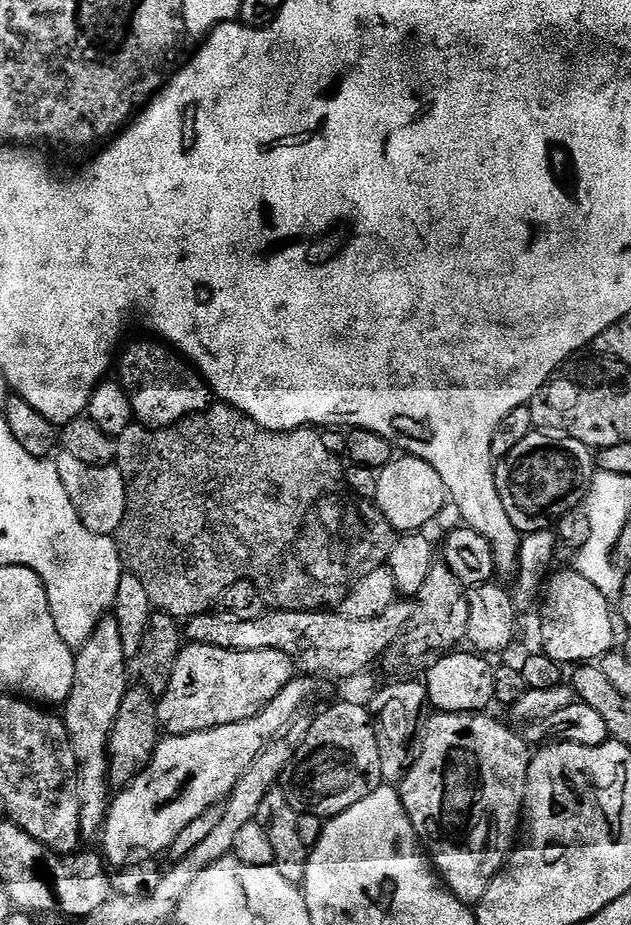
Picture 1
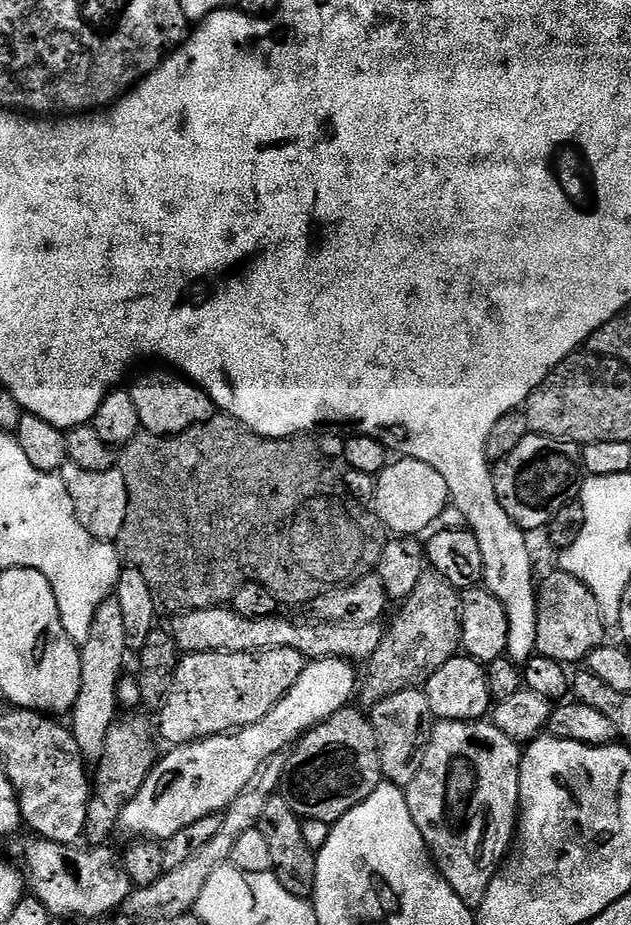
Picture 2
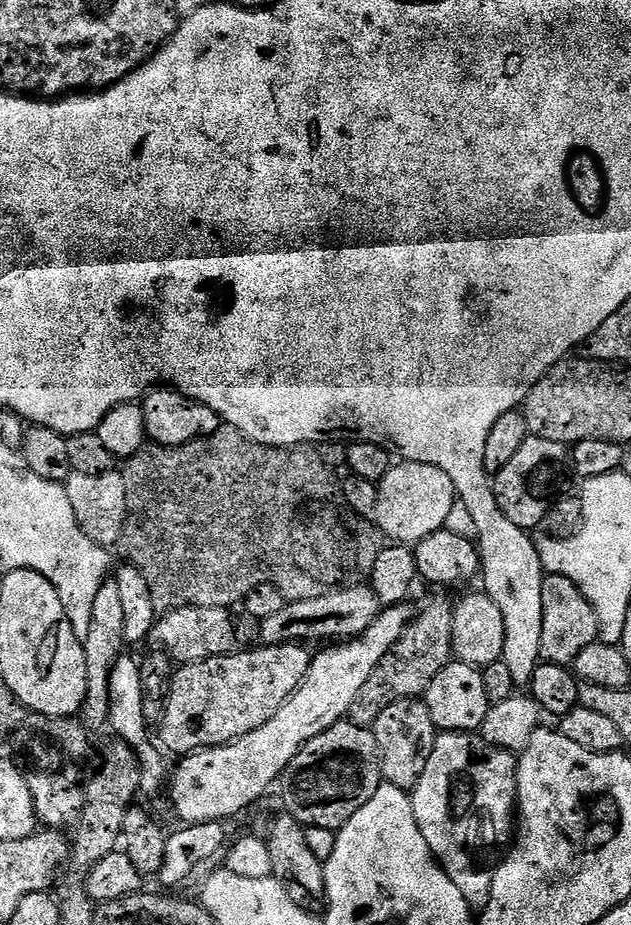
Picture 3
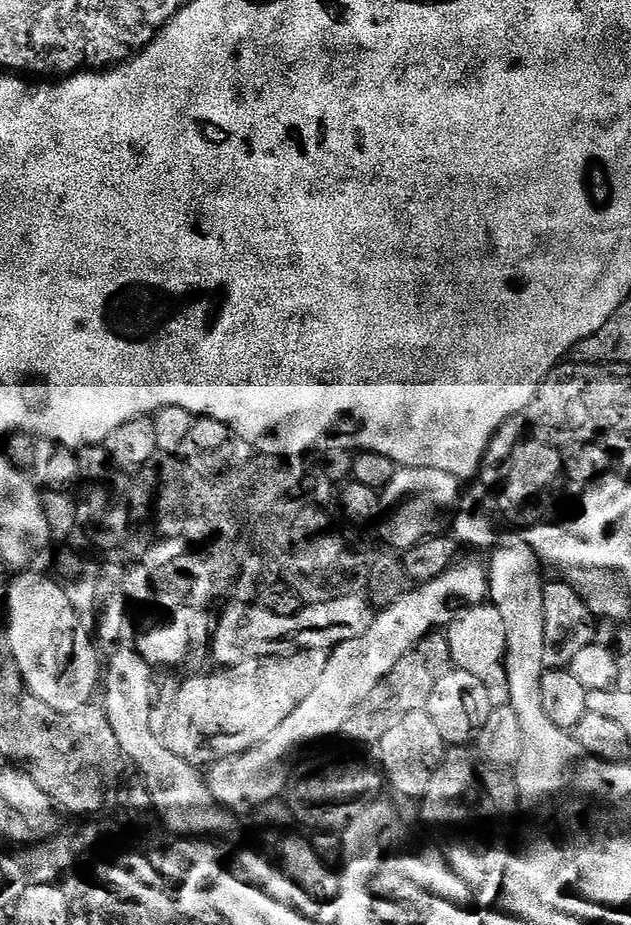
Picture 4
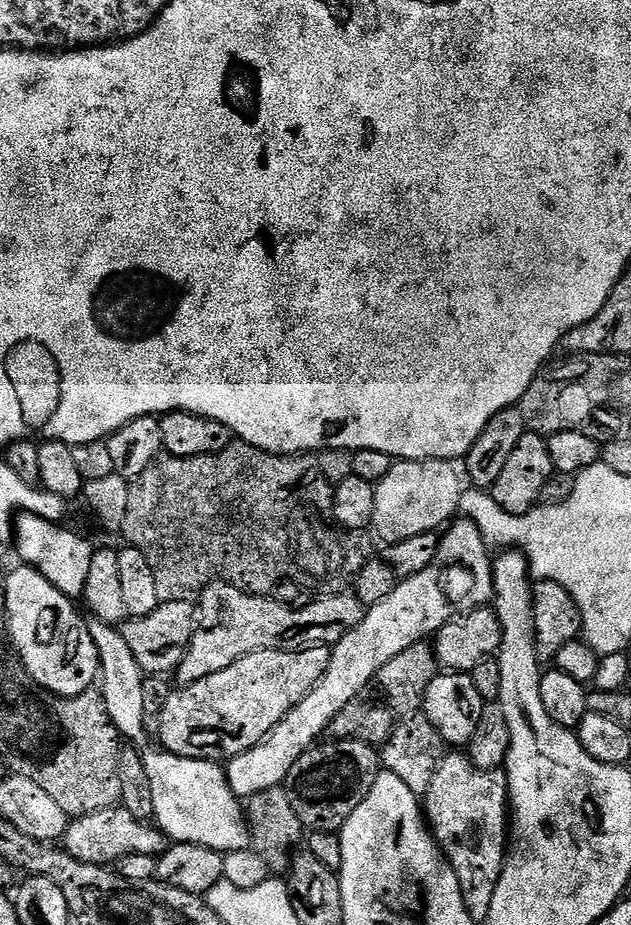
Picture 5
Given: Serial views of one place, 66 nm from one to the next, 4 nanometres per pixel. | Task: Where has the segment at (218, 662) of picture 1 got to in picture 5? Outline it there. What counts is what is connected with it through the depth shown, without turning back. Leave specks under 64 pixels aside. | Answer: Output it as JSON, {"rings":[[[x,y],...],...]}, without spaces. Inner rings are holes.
{"rings":[[[324,646],[299,652],[262,650],[246,654],[218,674],[177,687],[162,710],[158,740],[163,751],[191,760],[227,762],[258,746],[324,677],[329,655]]]}

